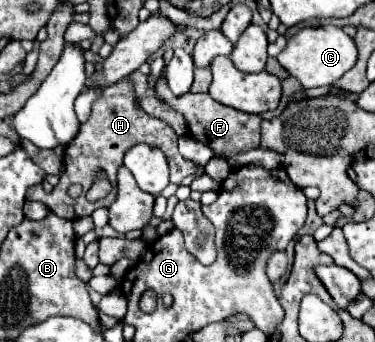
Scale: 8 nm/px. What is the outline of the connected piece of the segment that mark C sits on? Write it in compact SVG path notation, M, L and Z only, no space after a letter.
M306 26L288 40L286 48L278 56L278 62L288 70L288 74L298 78L304 88L320 88L338 82L356 64L356 58L358 58L356 44L342 28Z

